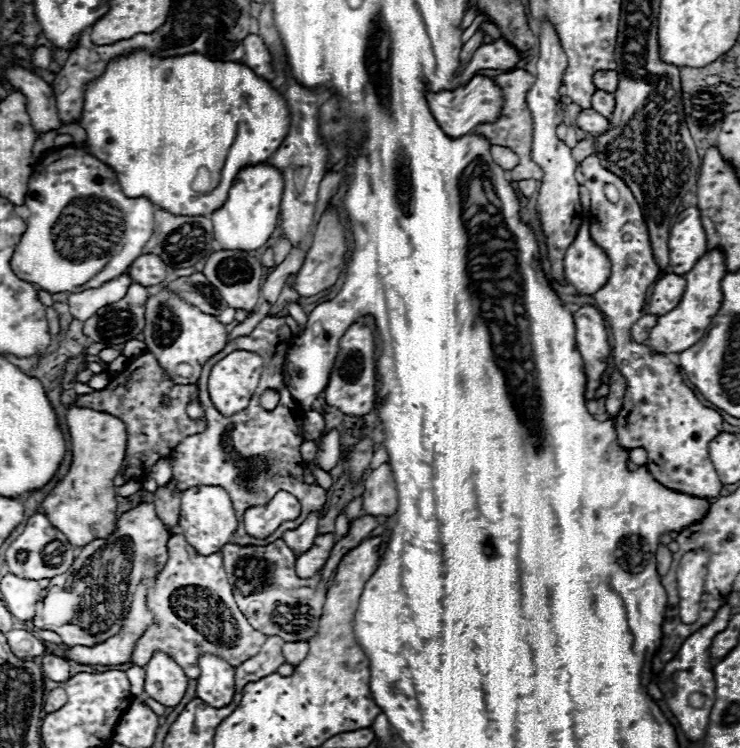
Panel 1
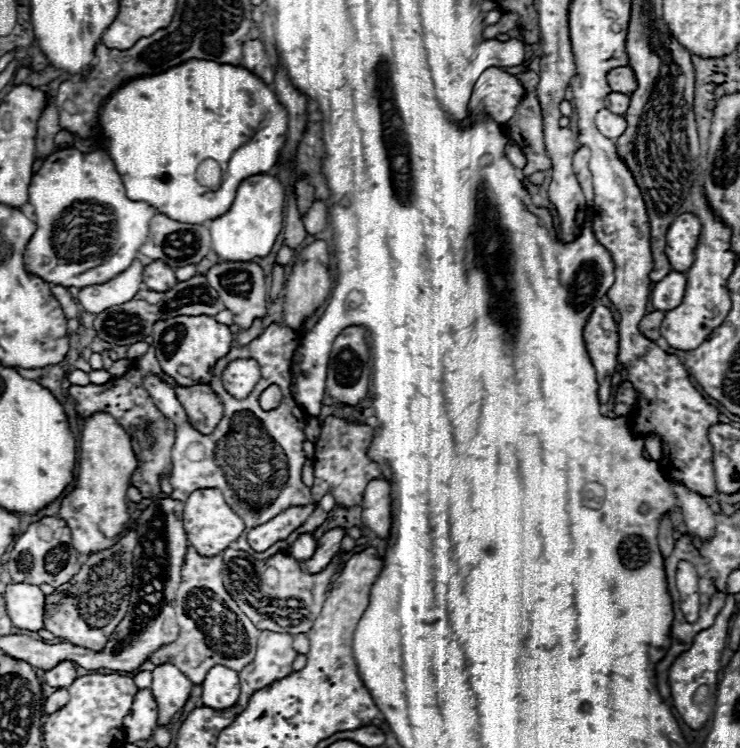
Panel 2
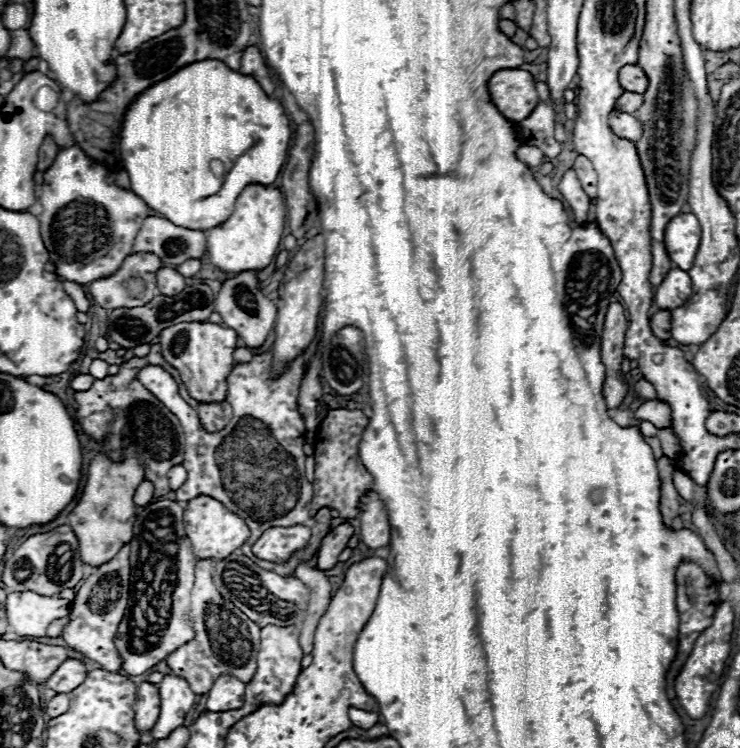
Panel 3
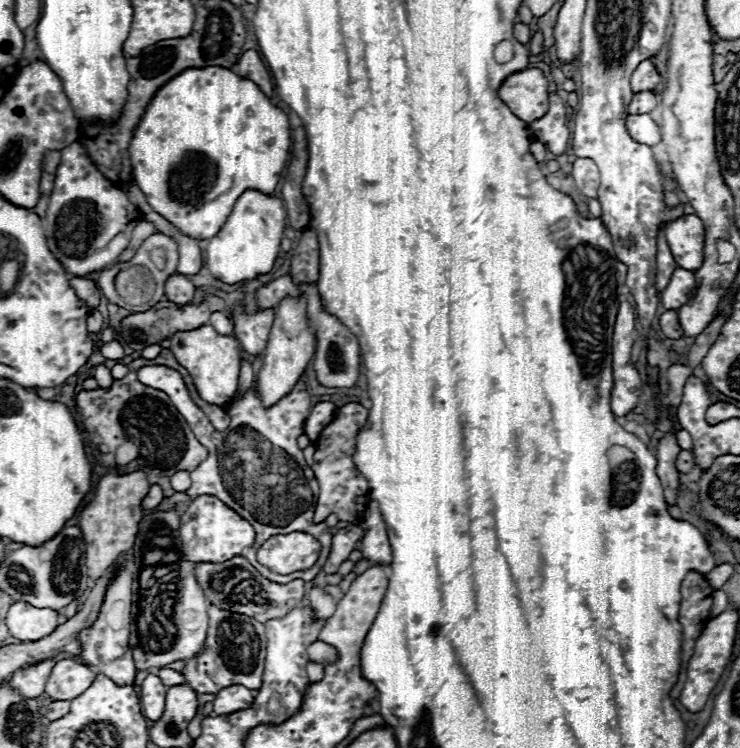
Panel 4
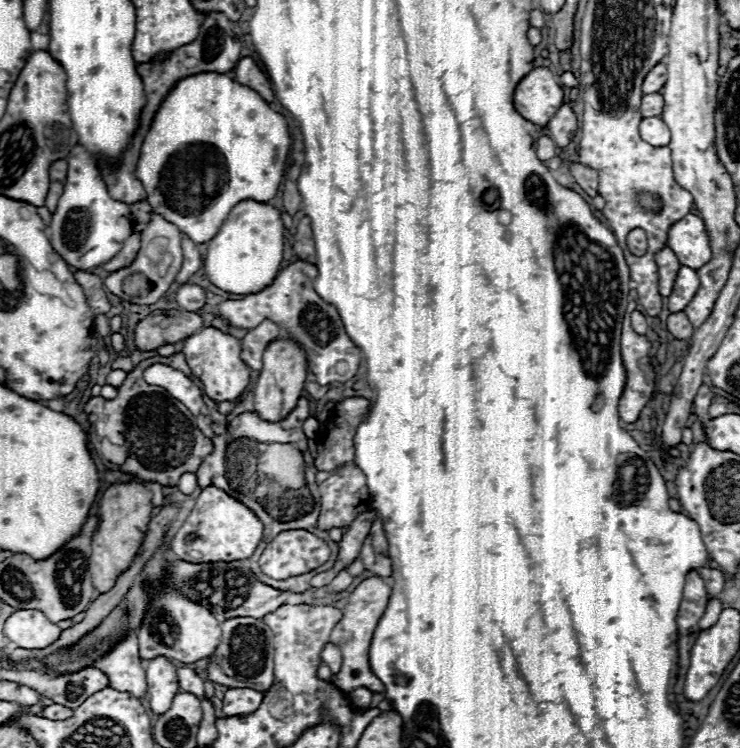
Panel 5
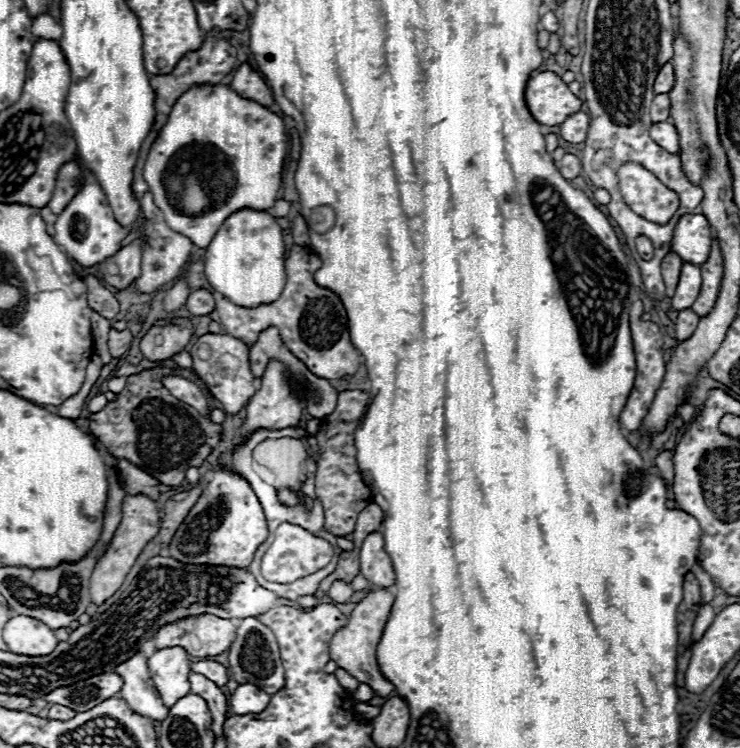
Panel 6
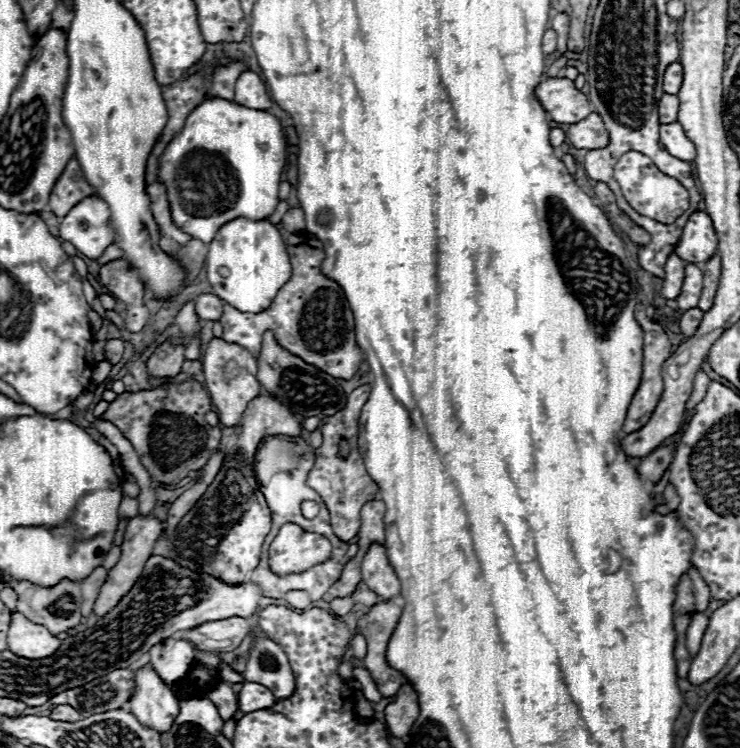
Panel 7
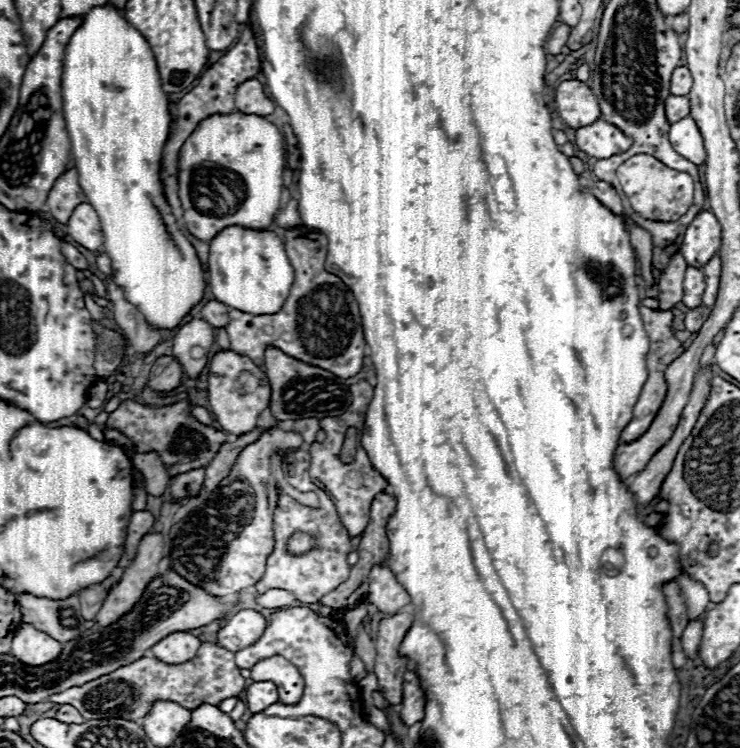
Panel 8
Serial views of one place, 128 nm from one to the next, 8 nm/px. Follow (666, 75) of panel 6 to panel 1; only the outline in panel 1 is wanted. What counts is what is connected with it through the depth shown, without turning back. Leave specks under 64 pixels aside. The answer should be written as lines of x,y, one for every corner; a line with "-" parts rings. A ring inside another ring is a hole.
600,70
596,72
596,80
592,80
596,84
596,90
604,88
604,92
616,92
618,86
618,72
614,70

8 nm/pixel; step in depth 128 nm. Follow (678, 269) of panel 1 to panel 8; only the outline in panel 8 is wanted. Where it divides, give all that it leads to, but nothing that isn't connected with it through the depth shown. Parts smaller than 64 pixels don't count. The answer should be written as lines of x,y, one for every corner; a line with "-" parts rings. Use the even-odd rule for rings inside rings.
702,210
696,214
692,224
688,224
680,254
690,266
702,268
720,250
720,234
722,232
716,216
708,210

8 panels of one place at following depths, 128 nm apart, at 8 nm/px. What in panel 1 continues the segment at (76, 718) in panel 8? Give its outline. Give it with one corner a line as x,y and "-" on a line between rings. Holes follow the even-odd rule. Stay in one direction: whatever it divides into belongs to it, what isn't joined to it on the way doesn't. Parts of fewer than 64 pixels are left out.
54,688
54,690
44,694
42,712
44,714
52,714
52,712
60,710
64,704
66,704
66,692
64,692
64,688

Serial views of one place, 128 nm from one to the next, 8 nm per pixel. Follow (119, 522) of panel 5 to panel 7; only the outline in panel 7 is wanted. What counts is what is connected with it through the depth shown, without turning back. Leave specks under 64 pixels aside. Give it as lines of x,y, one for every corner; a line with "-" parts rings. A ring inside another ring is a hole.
138,514
138,516
134,516
134,518
128,520
126,532
124,532
124,542
120,544
120,560
116,562
114,568
108,570
108,578
106,578
106,582
102,584
102,588
100,588
100,592
98,592
98,598
96,598
96,602
94,602
94,614
96,614
96,616
104,616
108,610
112,610
112,608
118,604
118,600
134,586
134,582
136,582
138,576
140,576
142,566
144,566
146,560
152,556
154,544
156,544
156,540
158,540
158,536
162,534
162,530
164,530
162,522
160,522
158,518
154,518
152,514
148,514
148,516
140,516
140,514

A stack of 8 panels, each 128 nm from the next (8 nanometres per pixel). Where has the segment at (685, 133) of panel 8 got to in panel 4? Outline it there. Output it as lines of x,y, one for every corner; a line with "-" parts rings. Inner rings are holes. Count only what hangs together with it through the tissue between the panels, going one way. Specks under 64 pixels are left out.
644,114
644,116
628,116
626,118
626,128
628,128
628,134
632,136
632,140
636,140
640,144
654,146
654,144
660,142
658,126
654,124
654,120
648,114

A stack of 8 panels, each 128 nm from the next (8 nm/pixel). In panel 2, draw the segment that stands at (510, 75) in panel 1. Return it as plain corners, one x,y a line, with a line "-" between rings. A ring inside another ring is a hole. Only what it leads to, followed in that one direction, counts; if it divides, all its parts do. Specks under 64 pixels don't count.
532,70
516,74
524,88
524,96
516,106
514,116
504,124
506,134
520,150
526,154
528,164
520,170
520,176
530,176
534,172
550,170
550,160
544,150
544,132
542,132
542,110
536,98
538,74

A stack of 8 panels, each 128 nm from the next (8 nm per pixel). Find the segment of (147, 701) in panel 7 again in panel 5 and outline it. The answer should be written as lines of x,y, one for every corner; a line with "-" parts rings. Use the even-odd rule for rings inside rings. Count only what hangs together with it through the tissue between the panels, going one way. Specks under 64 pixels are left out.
128,632
124,640
118,640
118,644
96,660
94,666
108,676
112,688
132,692
136,698
146,696
146,672
138,656
138,640
134,632

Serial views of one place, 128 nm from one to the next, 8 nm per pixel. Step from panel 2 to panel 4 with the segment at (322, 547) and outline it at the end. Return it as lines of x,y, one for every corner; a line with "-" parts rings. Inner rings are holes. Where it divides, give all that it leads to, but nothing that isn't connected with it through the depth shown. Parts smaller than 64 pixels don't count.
350,524
342,530
338,530
334,536
332,536
332,548
330,548
330,554
328,554
328,560
324,564
324,572
326,574
332,574
338,570
338,566
348,558
348,554
356,548
356,542
360,542
364,536
364,530
356,524

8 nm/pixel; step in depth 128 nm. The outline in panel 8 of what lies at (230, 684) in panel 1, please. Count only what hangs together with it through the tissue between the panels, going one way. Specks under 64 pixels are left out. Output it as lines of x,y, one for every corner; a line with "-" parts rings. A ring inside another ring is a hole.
254,682
246,688
246,706
252,714
262,712
270,704
278,702
278,690
272,682

